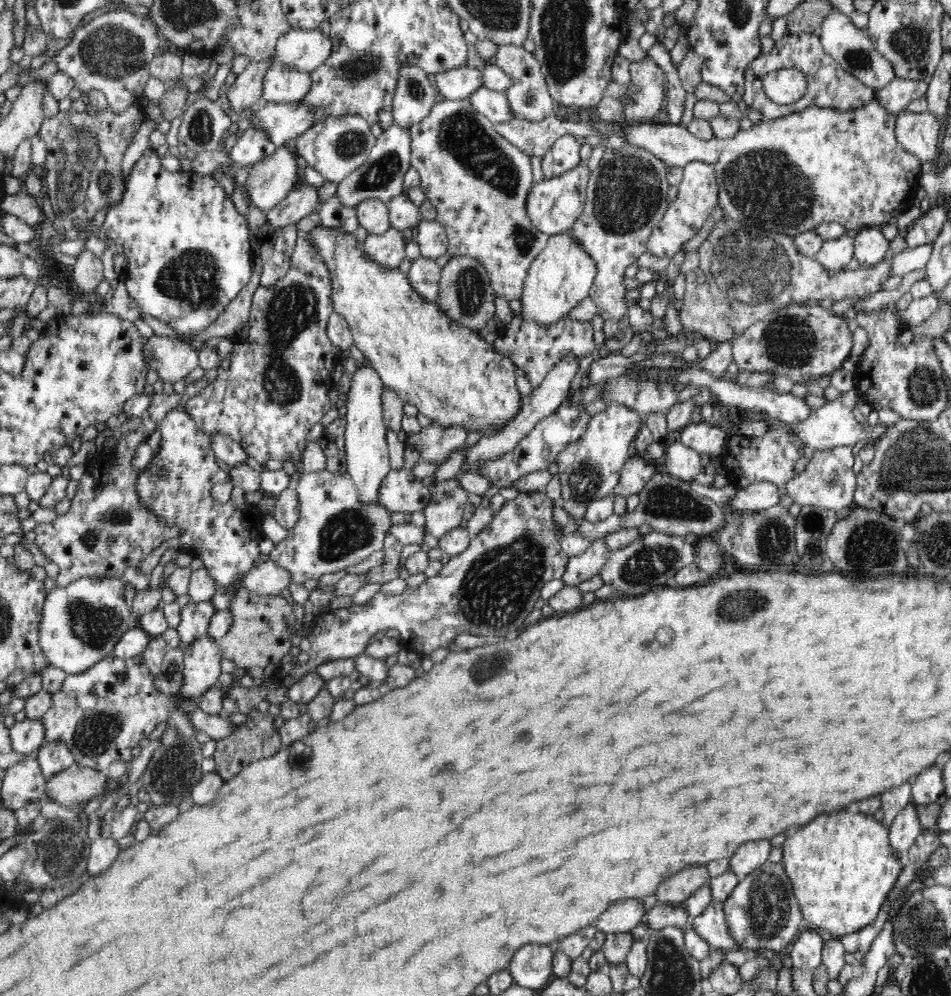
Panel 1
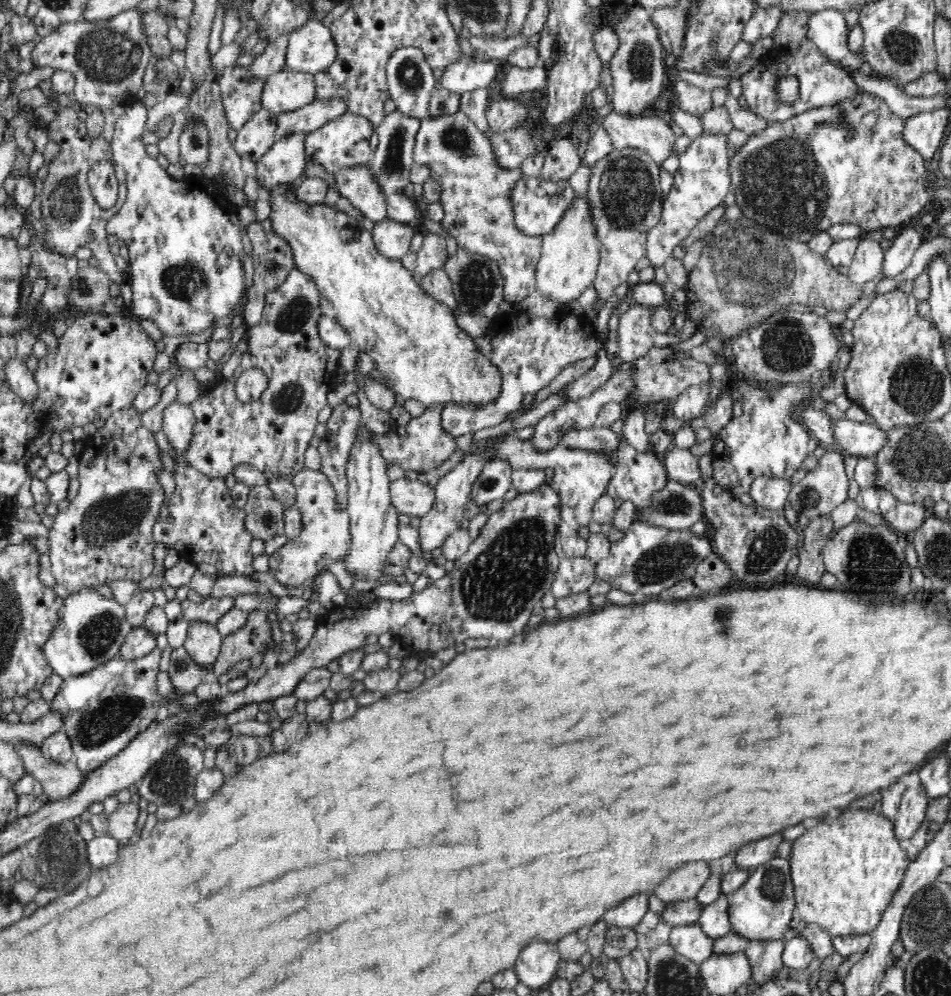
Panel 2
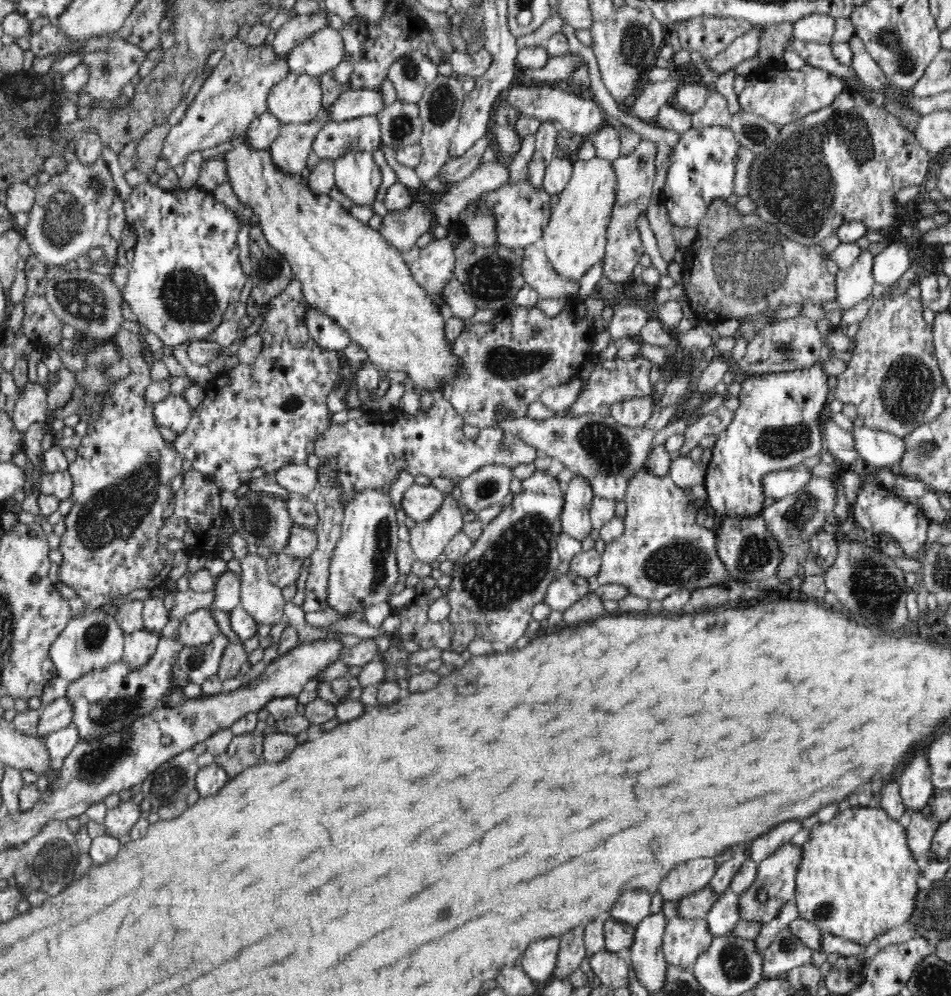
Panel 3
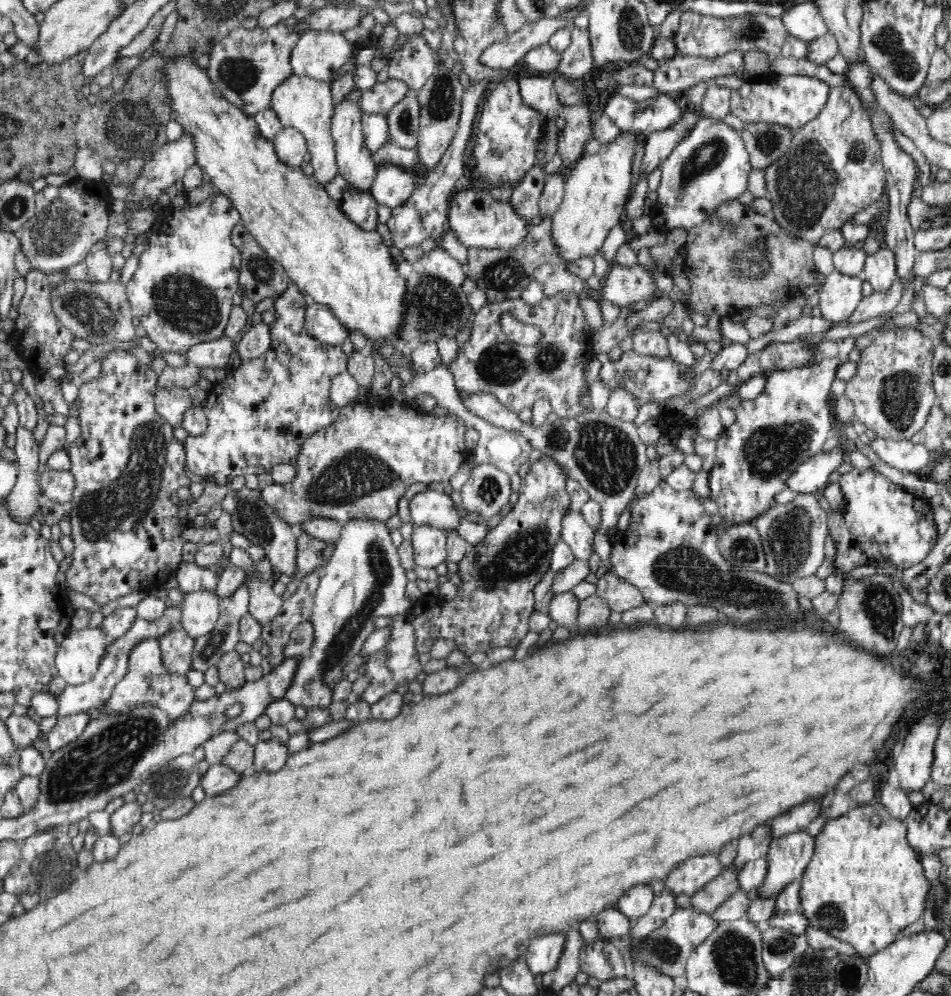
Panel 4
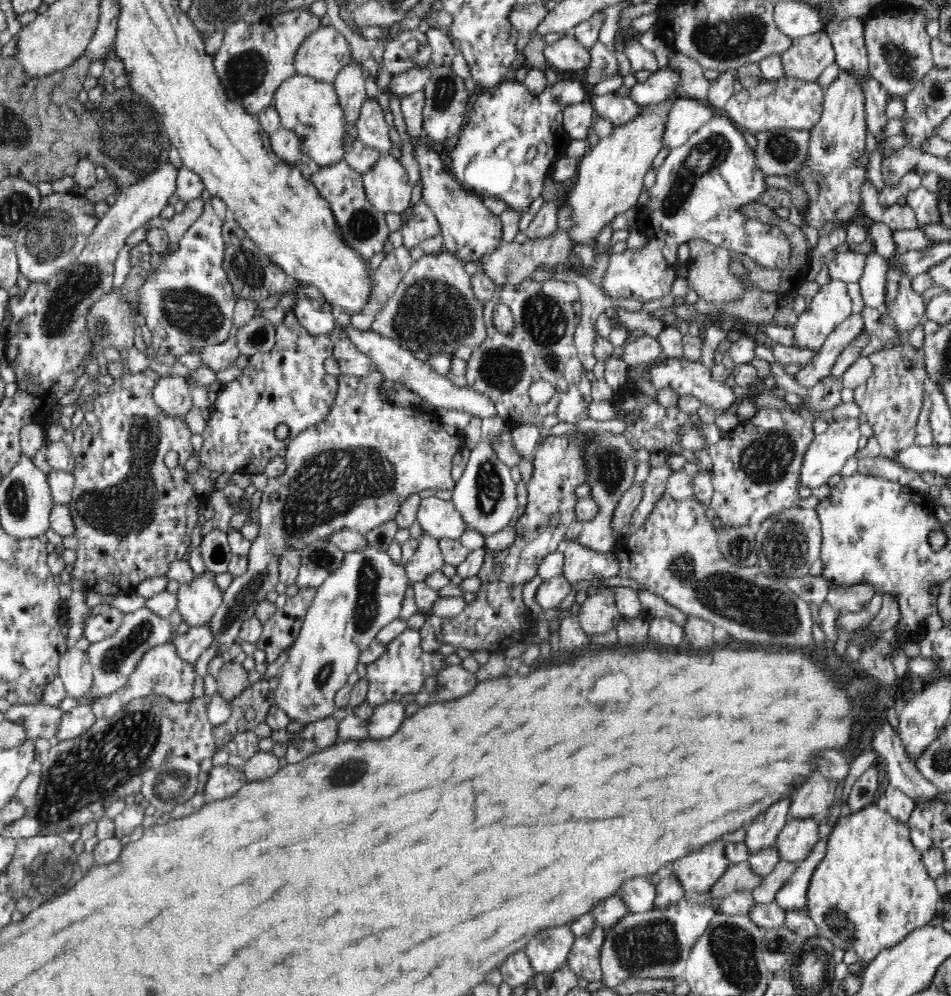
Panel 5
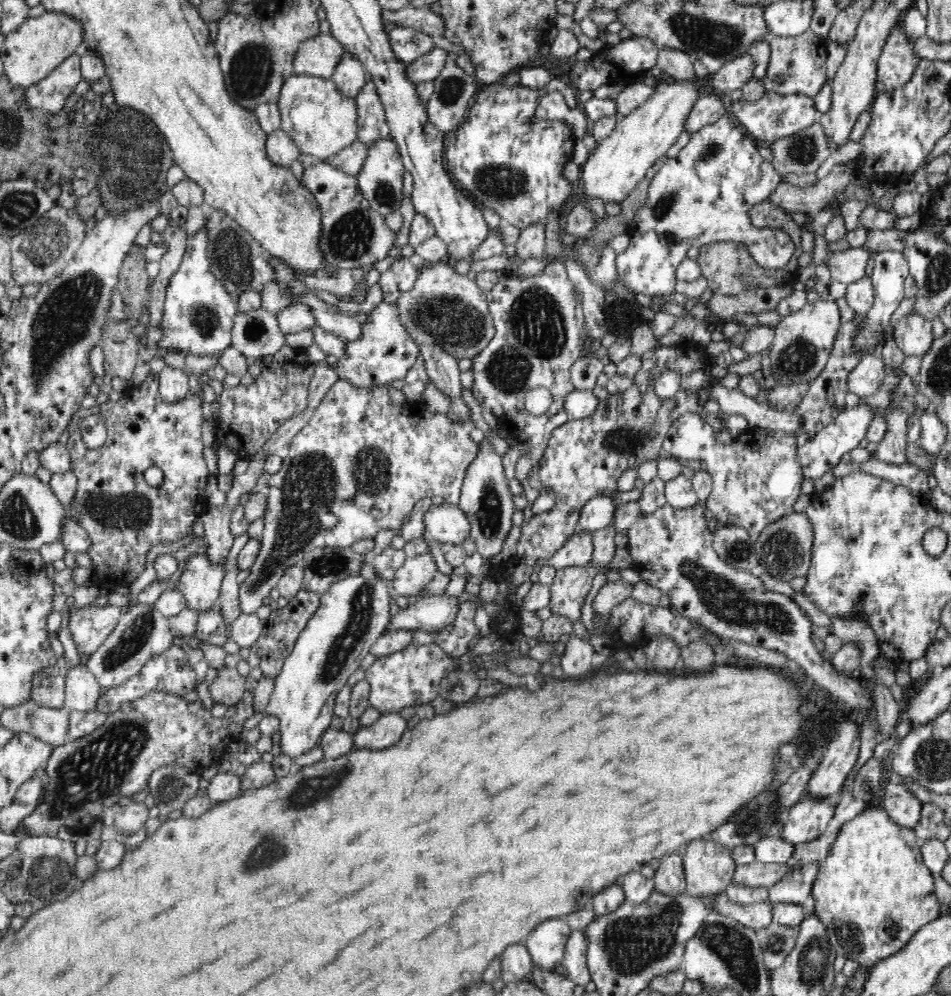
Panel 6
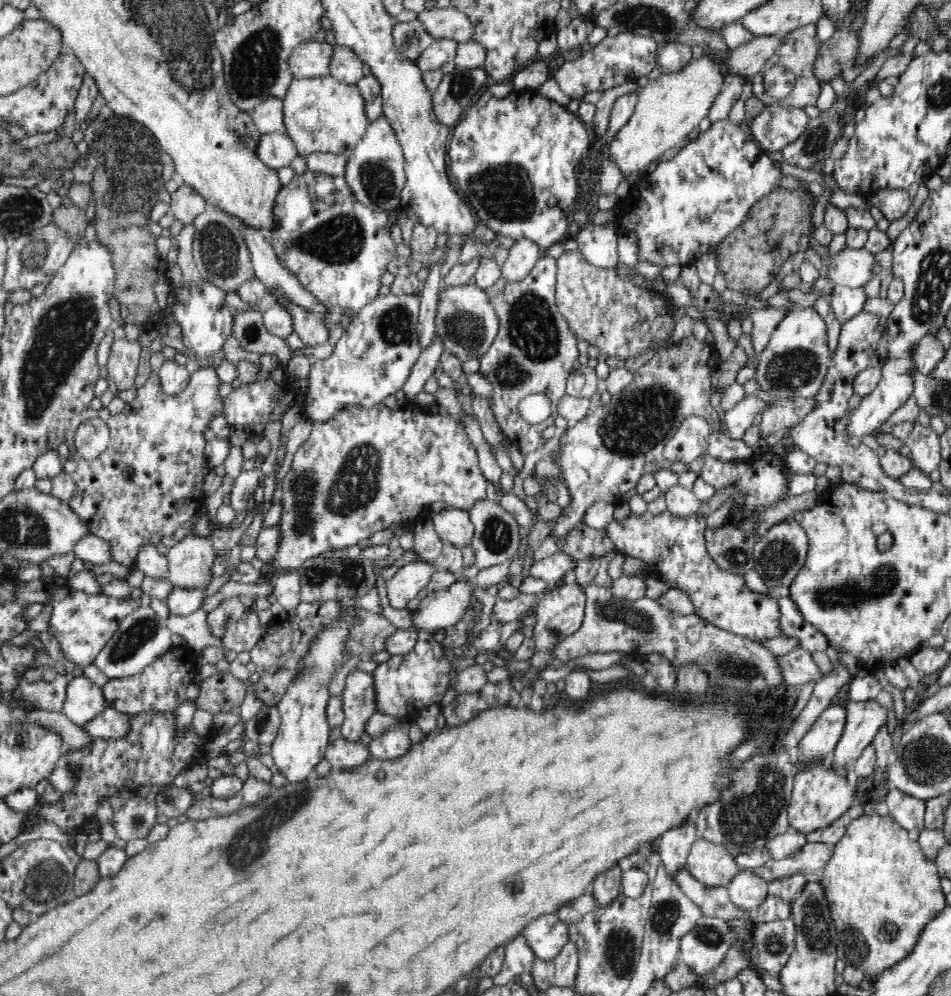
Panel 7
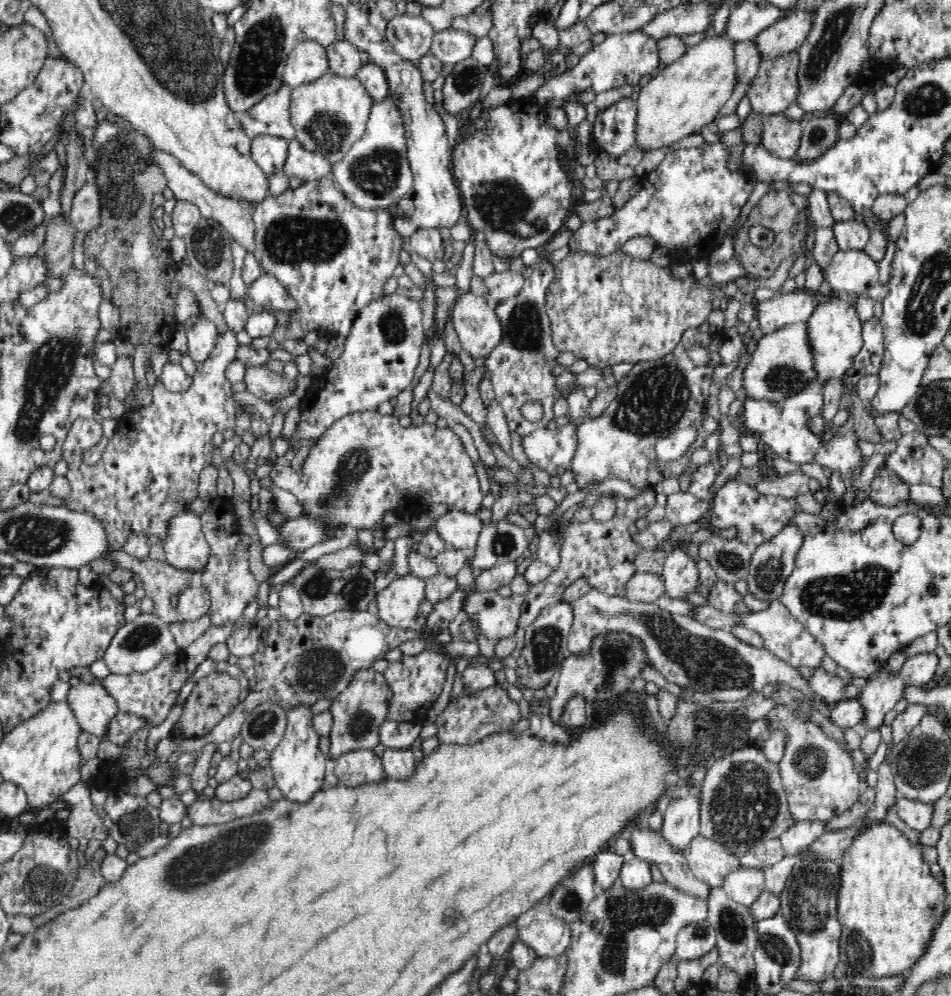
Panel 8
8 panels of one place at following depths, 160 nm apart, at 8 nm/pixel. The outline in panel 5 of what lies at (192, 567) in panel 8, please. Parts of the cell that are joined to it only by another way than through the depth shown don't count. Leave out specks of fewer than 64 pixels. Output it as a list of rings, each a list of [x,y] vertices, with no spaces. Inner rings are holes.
[[[205,571],[176,590],[177,610],[188,626],[206,626],[221,605],[222,593],[213,583],[213,573]]]

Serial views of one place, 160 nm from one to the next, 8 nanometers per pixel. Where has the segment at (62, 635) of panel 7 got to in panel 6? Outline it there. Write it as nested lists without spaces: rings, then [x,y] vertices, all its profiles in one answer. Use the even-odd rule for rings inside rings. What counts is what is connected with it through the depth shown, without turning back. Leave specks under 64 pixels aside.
[[[103,601],[83,608],[76,607],[74,603],[68,612],[68,630],[79,654],[92,654],[116,628],[118,620],[128,608],[129,605],[118,607]]]

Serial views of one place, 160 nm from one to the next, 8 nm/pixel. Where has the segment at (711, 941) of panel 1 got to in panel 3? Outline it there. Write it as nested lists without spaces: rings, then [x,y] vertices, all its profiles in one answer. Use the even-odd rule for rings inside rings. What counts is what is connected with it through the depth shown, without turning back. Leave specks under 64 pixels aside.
[[[728,888],[710,907],[704,919],[713,937],[726,936],[740,922],[737,911],[738,897],[738,894]]]

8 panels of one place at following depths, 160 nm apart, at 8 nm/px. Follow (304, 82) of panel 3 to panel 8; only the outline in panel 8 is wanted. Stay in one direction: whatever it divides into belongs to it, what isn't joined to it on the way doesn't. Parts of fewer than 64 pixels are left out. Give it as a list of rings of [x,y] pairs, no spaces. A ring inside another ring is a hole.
[[[328,72],[318,80],[296,85],[291,88],[289,106],[295,139],[304,150],[338,162],[364,134],[372,106],[368,91],[356,77],[344,78]]]

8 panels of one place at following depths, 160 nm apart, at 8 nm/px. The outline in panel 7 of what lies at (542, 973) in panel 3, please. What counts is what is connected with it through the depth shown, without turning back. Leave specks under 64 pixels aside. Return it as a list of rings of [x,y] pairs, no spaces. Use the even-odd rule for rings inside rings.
[[[557,913],[543,914],[528,924],[521,935],[536,959],[552,960],[569,941],[569,928]]]

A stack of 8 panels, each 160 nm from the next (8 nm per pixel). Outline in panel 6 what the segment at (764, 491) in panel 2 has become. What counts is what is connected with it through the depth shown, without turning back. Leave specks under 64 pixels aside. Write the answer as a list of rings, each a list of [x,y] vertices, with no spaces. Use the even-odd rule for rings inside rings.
[[[860,403],[856,407],[845,407],[836,418],[824,425],[813,437],[798,448],[798,460],[802,467],[803,477],[810,480],[822,478],[834,466],[840,464],[840,458],[858,448],[864,440],[868,426],[874,418],[874,407]]]

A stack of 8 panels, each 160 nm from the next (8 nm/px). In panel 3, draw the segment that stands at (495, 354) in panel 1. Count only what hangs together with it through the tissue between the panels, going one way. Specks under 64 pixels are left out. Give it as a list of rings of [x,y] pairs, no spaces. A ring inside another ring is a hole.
[[[242,140],[240,146],[233,146],[231,150],[222,153],[222,155],[226,157],[226,163],[228,163],[228,183],[232,186],[242,206],[246,206],[246,204],[249,206],[246,213],[260,224],[270,246],[276,248],[276,251],[280,252],[283,258],[290,264],[295,277],[300,280],[303,285],[303,294],[305,300],[310,304],[311,309],[327,315],[332,318],[336,324],[340,325],[350,335],[351,340],[359,344],[360,348],[367,352],[369,361],[374,364],[374,367],[378,371],[404,372],[404,374],[406,374],[405,385],[407,388],[420,394],[422,392],[433,392],[434,394],[443,393],[444,395],[448,395],[453,383],[463,372],[462,356],[452,351],[453,343],[450,343],[446,336],[446,318],[448,314],[445,309],[441,310],[441,308],[435,304],[435,299],[433,296],[428,295],[426,289],[422,289],[416,283],[416,280],[412,277],[412,272],[409,270],[409,266],[404,262],[404,258],[402,258],[401,252],[388,247],[388,245],[384,243],[380,232],[373,230],[367,223],[360,222],[357,218],[354,218],[348,210],[345,210],[336,200],[332,200],[332,197],[328,194],[312,194],[309,191],[307,179],[302,177],[301,174],[290,176],[277,171],[273,167],[268,150],[258,152],[253,148],[248,148],[245,145],[245,140]]]

